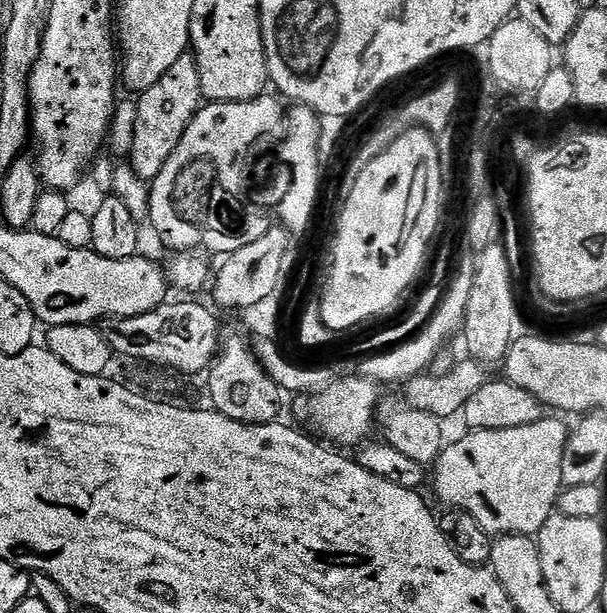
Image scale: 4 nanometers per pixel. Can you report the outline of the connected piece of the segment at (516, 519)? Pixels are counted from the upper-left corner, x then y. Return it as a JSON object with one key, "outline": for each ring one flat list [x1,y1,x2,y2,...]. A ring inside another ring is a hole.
{"outline":[[543,418,528,426,512,426,508,430,470,430,465,434,463,440,447,443,433,465,432,484,434,480,434,492,439,502,447,504,447,509,471,515,491,537,537,537,544,522,548,522,555,511,558,495,564,487,562,463,568,439,565,426,558,420]]}

